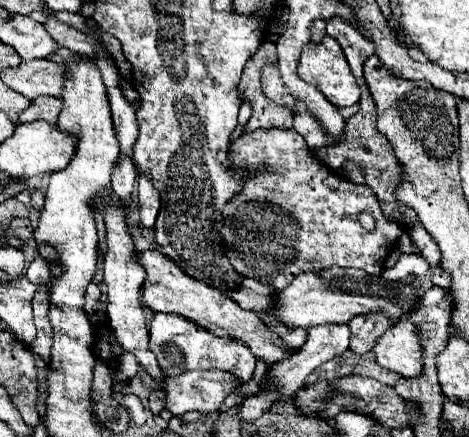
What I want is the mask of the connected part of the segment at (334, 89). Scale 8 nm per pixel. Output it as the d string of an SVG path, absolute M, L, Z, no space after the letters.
M325 36L317 44L309 42L303 48L301 60L299 60L299 76L305 82L313 84L319 92L323 92L325 98L335 106L353 106L355 102L359 102L359 84L355 82L355 76L347 64L345 54L343 54L343 48L331 36Z

